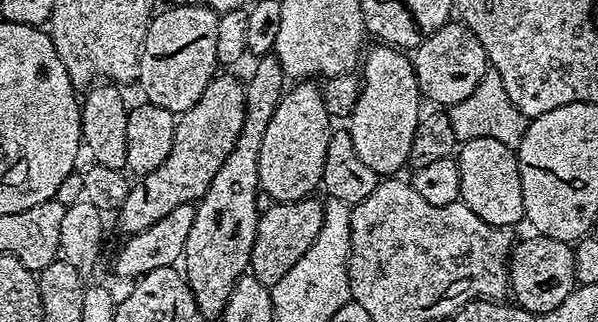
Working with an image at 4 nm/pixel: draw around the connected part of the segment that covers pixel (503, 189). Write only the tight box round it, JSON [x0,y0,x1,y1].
[458,138,525,230]

